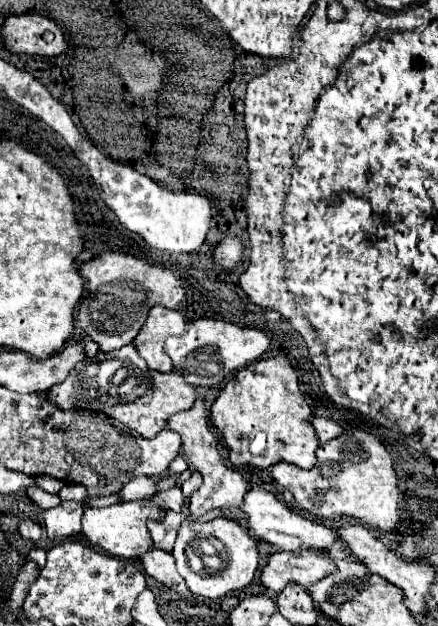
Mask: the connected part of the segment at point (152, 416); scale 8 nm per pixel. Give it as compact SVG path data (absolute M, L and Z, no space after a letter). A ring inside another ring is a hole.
M128 344L120 352L114 352L114 358L118 356L120 360L120 370L114 372L114 376L108 378L106 386L92 386L92 372L90 370L100 370L100 360L94 360L92 364L80 364L72 374L60 384L52 386L48 392L48 398L60 408L90 408L96 412L104 412L126 426L134 428L140 436L144 438L154 438L160 430L164 430L168 418L176 412L188 410L194 406L198 400L196 386L188 384L182 374L178 372L168 372L168 374L156 374L146 368L144 358L138 354L138 350Z

